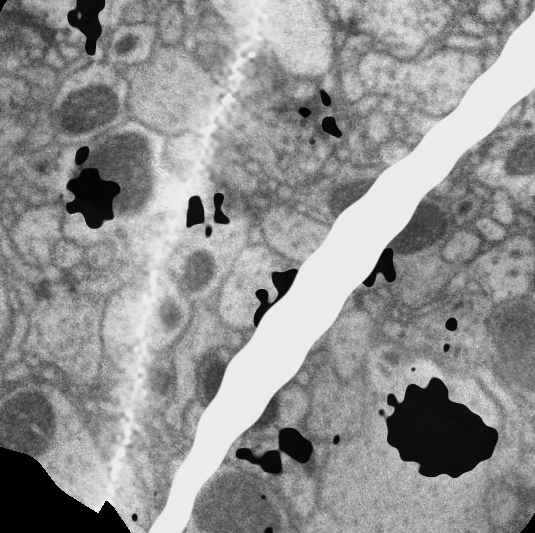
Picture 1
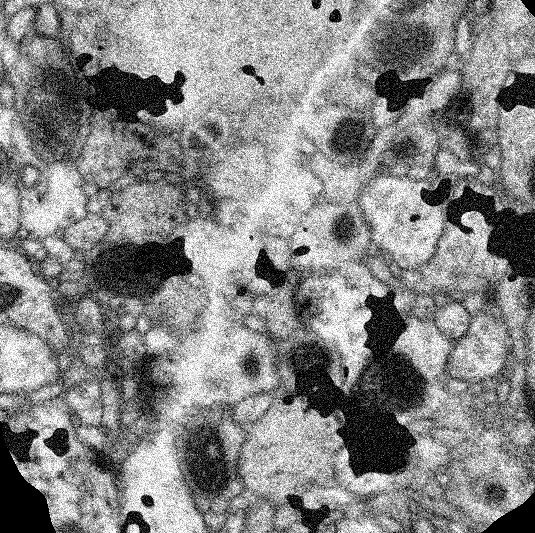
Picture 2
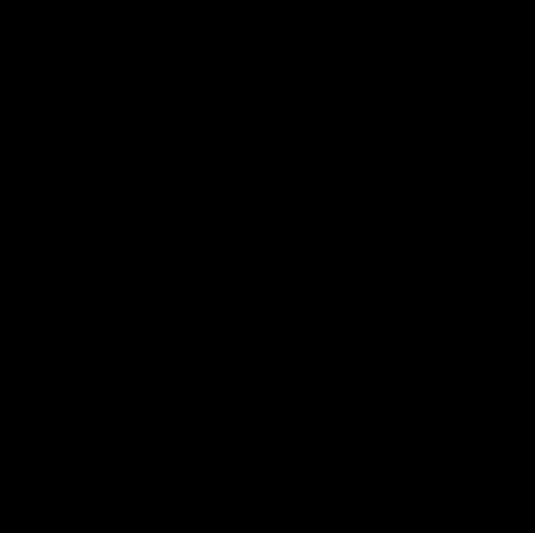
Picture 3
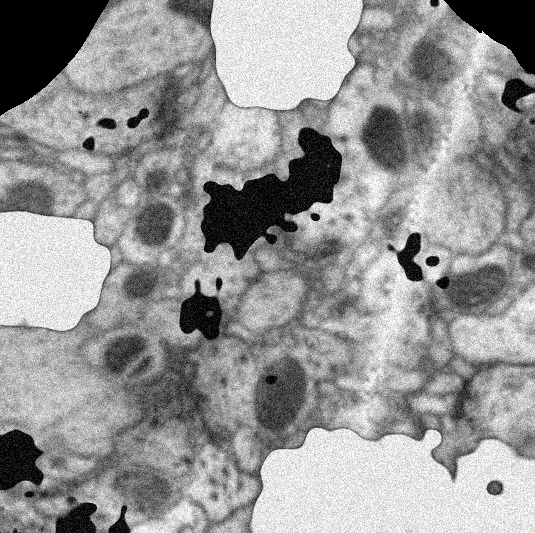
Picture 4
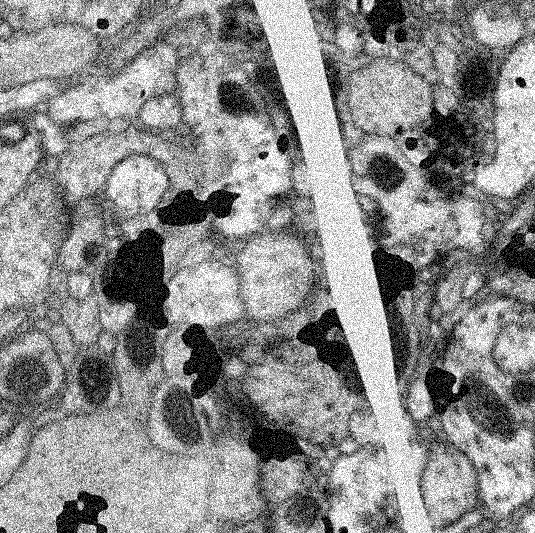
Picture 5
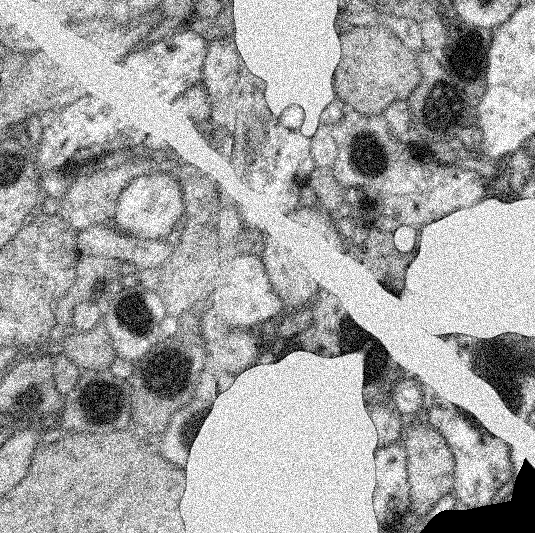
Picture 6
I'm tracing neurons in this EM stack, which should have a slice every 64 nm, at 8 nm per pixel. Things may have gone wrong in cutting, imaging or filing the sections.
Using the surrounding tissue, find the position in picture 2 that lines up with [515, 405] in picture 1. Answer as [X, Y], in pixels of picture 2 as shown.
[74, 47]

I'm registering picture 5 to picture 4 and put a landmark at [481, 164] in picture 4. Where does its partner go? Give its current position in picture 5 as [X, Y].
[378, 60]

